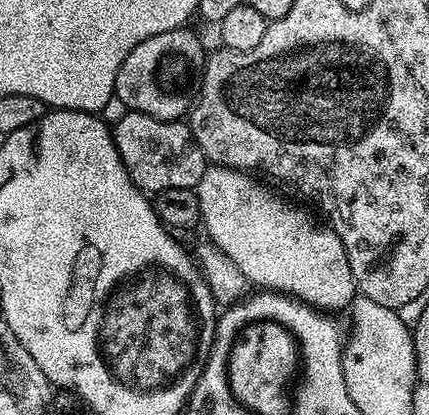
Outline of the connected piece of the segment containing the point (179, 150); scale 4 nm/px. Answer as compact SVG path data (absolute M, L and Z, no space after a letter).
M135 110L123 115L123 118L112 126L114 143L128 176L137 184L139 190L157 192L164 188L197 187L208 163L185 121L165 122Z

